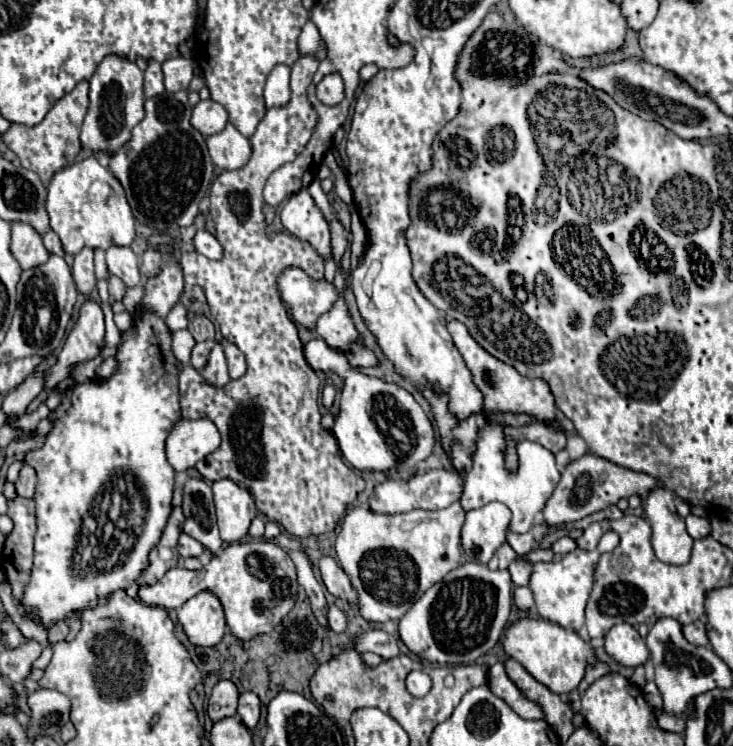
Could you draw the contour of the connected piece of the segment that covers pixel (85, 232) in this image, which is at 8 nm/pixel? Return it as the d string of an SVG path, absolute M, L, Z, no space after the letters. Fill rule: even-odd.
M95 156L65 166L51 178L47 186L47 214L67 256L75 256L83 246L101 250L109 246L129 246L135 238L135 218L125 200L123 186Z

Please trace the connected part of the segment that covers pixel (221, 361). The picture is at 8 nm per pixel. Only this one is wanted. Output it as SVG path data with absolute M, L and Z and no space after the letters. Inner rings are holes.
M217 342L215 348L211 350L209 362L207 366L201 370L201 376L215 386L225 386L231 378L227 374L227 362L225 362L225 354L223 354L223 344Z

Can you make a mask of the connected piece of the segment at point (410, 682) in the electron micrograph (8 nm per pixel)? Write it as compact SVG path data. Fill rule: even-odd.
M411 672L407 676L407 690L415 697L425 696L431 689L431 678L425 672Z

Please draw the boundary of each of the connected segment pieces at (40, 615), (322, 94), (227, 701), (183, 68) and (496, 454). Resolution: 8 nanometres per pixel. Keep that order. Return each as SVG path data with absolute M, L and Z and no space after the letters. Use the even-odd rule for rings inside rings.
M171 252L163 254L165 258L165 266L159 270L157 276L147 278L147 284L143 288L143 300L141 300L141 312L133 318L133 326L125 332L121 332L121 342L115 354L117 360L117 368L115 372L107 378L107 380L89 380L83 384L75 384L69 392L65 392L61 396L61 404L49 412L49 418L53 420L53 428L49 430L45 444L37 450L31 450L25 454L25 462L29 466L33 466L37 470L37 494L35 494L35 502L37 502L37 534L35 534L35 562L33 562L33 570L31 570L31 582L25 588L25 596L21 600L23 606L31 608L35 612L33 622L49 628L51 624L63 620L65 616L73 614L73 610L85 610L89 606L95 606L99 602L103 602L103 598L119 588L129 588L131 582L147 568L149 560L149 552L151 548L159 542L159 536L163 532L163 526L167 524L167 518L171 514L171 496L173 496L173 478L175 478L175 470L171 468L171 464L165 458L165 440L171 432L171 428L175 426L175 422L181 420L181 410L179 410L179 372L183 368L183 364L175 358L173 348L171 348L171 330L165 324L167 314L173 310L173 306L179 302L181 294L183 294L183 272L181 272L181 264L177 262L177 258Z
M331 72L316 85L316 96L325 106L335 106L345 96L343 80L339 72Z
M231 680L217 682L209 698L209 706L207 706L209 718L217 722L229 716L237 716L237 698L239 698L237 686Z
M171 58L163 62L163 74L165 74L165 90L167 92L179 92L187 90L189 82L193 78L193 60L191 58Z
M497 424L485 426L477 436L477 452L473 454L473 468L465 476L465 490L461 494L463 510L481 508L493 500L503 502L511 510L511 522L508 530L514 533L528 532L533 526L533 518L545 508L545 502L553 494L559 482L559 470L555 464L555 456L543 448L541 444L523 440L517 444L519 454L519 470L515 474L505 470L505 436Z

